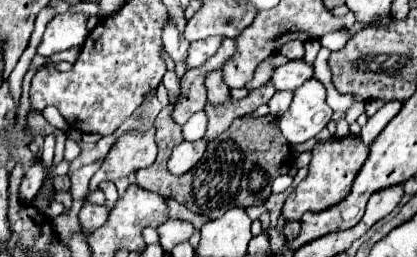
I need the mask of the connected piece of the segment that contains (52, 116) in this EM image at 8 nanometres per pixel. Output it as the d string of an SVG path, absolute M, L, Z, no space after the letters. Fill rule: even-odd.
M46 106L46 110L42 110L42 116L54 126L54 128L58 128L58 130L68 130L70 126L66 124L66 120L58 114L58 110L54 108L54 106Z

